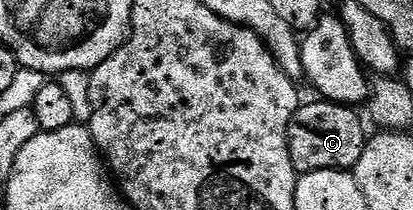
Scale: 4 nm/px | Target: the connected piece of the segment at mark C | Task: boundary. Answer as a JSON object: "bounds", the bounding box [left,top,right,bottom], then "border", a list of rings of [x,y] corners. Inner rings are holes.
{"bounds":[288,99,369,174],"border":[[[315,99],[301,104],[296,110],[294,119],[290,119],[288,128],[288,146],[290,159],[294,163],[297,174],[314,171],[355,170],[358,159],[362,159],[362,151],[368,145],[369,130],[364,130],[365,118],[359,117],[357,110],[351,105],[338,105],[334,101]]]}

